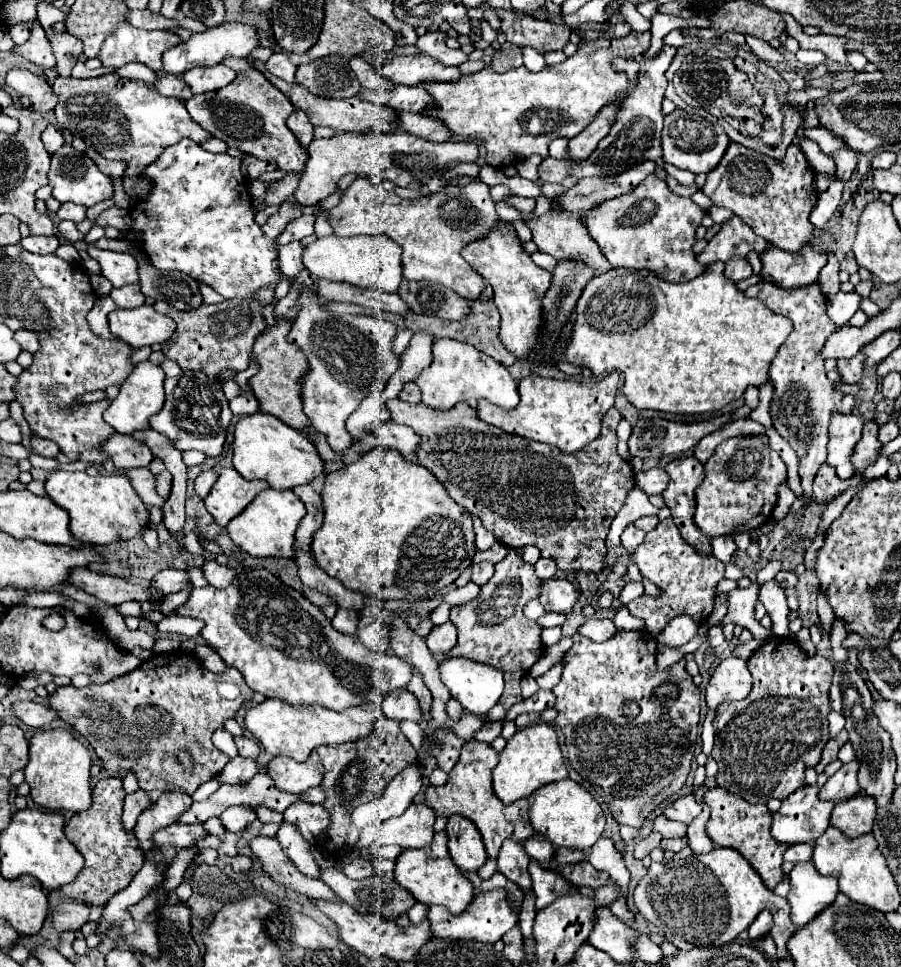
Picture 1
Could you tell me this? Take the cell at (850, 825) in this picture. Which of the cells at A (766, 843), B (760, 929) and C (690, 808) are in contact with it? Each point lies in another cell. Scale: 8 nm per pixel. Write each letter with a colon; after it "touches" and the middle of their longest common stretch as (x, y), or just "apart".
A: apart
B: apart
C: apart

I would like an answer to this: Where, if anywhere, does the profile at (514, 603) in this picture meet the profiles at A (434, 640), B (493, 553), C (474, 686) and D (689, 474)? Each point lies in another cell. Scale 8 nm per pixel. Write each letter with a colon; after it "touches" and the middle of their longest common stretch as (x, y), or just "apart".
A: touches (456, 635)
B: touches (503, 557)
C: touches (489, 666)
D: apart

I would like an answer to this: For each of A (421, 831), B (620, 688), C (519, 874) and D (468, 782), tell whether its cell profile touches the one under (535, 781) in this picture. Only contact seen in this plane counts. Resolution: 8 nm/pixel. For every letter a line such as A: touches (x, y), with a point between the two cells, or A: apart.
A: apart
B: touches (565, 760)
C: apart
D: touches (493, 789)

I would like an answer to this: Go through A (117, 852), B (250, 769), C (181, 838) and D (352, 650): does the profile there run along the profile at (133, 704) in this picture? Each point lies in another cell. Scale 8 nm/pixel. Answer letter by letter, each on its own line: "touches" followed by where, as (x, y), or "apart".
A: touches (112, 776)
B: touches (225, 765)
C: apart
D: touches (242, 677)

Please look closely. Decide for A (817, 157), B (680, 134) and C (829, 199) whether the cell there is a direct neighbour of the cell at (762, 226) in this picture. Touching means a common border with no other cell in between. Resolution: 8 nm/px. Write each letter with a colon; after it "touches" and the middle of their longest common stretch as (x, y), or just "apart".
A: touches (806, 158)
B: touches (720, 159)
C: touches (810, 212)

